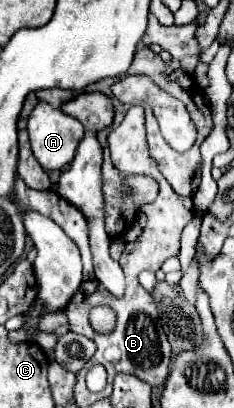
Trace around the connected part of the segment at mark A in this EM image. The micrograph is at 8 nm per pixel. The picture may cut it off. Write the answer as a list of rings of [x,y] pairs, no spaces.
[[[39,102],[31,112],[27,132],[29,132],[29,140],[31,140],[31,150],[37,158],[37,162],[45,170],[61,170],[65,164],[69,164],[73,160],[75,148],[77,148],[79,140],[83,138],[85,128],[83,128],[83,124],[77,122],[77,118],[63,114],[59,108],[49,106],[47,102]]]

